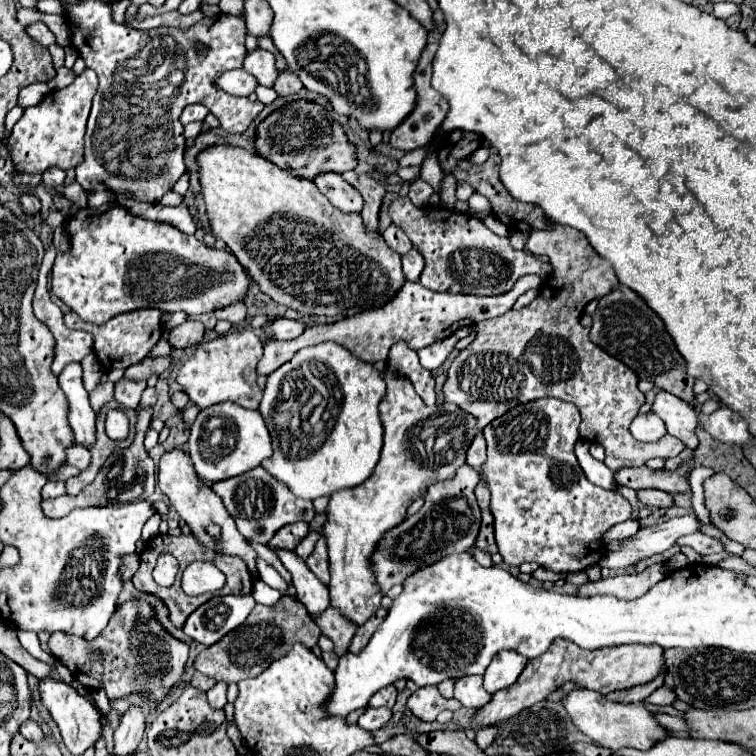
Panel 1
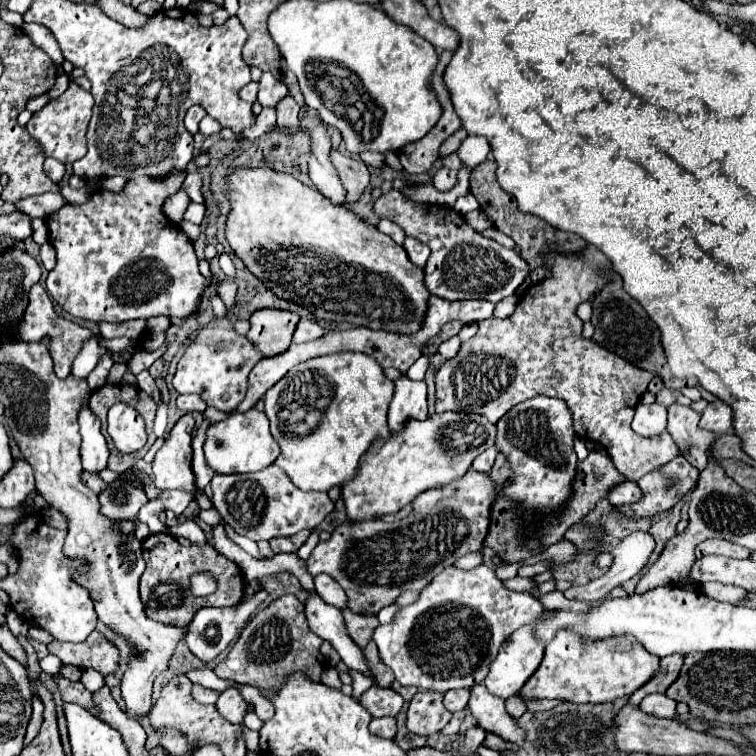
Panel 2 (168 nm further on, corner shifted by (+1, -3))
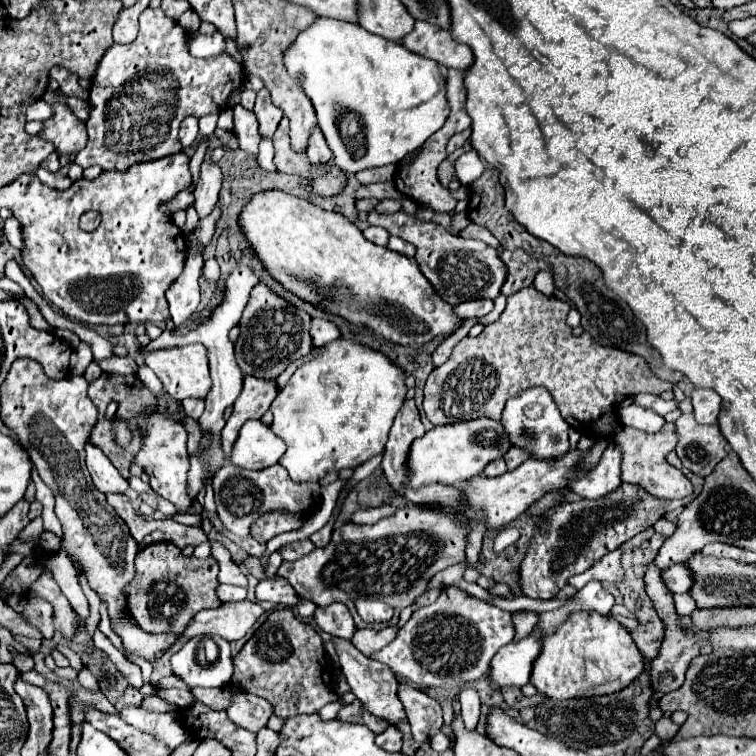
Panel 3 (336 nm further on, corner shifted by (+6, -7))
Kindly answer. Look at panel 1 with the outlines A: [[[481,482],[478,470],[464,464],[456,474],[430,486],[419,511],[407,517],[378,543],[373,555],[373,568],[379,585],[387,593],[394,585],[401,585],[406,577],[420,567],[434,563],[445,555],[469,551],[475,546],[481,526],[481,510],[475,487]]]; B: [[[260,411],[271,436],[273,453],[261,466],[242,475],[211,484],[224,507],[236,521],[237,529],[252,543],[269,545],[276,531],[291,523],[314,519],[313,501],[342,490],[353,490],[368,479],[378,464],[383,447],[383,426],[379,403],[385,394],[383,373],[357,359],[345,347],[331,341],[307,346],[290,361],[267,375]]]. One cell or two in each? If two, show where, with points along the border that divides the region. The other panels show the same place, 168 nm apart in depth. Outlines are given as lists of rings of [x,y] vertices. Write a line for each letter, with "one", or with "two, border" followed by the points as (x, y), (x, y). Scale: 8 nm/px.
A: one
B: two, border (261, 465), (297, 497), (305, 498), (312, 502)

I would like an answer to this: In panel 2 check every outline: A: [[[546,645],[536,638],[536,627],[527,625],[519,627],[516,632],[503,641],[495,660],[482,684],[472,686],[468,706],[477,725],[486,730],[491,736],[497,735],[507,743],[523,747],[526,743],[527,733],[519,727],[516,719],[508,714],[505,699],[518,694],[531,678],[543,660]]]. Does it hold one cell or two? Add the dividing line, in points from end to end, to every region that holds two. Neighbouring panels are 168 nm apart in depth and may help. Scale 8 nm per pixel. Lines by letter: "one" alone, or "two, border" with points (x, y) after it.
A: two, border (482, 682), (491, 693), (504, 699)

